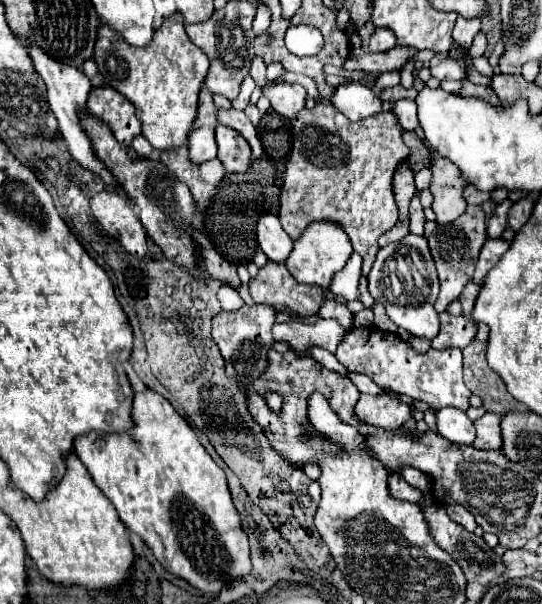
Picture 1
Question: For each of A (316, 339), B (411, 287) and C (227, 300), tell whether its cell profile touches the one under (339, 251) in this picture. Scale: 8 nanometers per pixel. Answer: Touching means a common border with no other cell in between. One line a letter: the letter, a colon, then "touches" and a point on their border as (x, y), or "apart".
A: apart
B: apart
C: apart

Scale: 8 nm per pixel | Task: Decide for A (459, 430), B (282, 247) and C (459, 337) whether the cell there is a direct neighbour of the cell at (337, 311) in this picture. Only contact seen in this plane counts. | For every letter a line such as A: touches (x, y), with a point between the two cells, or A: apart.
A: touches (451, 406)
B: apart
C: touches (446, 348)

